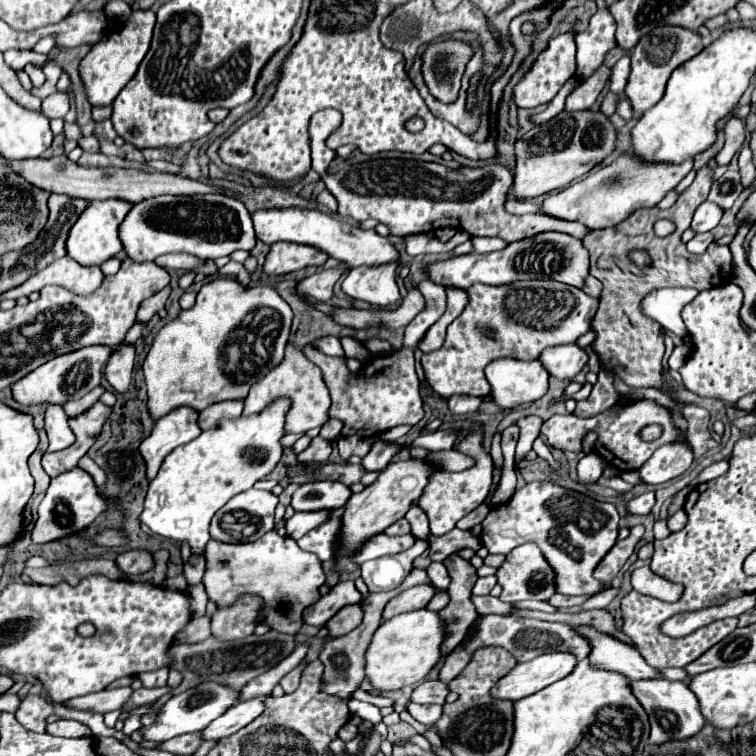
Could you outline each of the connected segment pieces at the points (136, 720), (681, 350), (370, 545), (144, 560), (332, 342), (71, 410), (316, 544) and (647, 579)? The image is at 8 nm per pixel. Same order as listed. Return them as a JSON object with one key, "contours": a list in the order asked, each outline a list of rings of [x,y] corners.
{"contours":[[[[146,705],[144,709],[140,707],[140,709],[136,709],[134,713],[132,713],[132,717],[130,719],[126,719],[126,723],[124,723],[124,729],[122,729],[122,733],[126,735],[126,737],[130,737],[132,735],[132,731],[136,731],[136,729],[140,729],[142,727],[142,723],[140,723],[140,717],[144,715],[144,713],[148,713],[152,709],[152,705]]],[[[676,345],[674,351],[672,351],[672,355],[670,355],[670,359],[668,359],[670,369],[674,369],[674,371],[680,369],[680,365],[684,365],[684,361],[688,359],[688,353],[690,353],[688,345]]],[[[380,533],[378,537],[372,537],[354,559],[358,563],[364,563],[368,559],[378,559],[384,555],[396,555],[396,553],[402,553],[404,549],[410,549],[415,540],[416,538],[412,534],[388,537],[386,533]]],[[[134,549],[134,551],[120,553],[116,557],[116,563],[130,577],[130,575],[140,575],[140,573],[150,571],[154,567],[154,557],[146,549]]],[[[322,337],[322,339],[314,341],[314,345],[316,345],[322,353],[326,353],[326,355],[344,355],[338,337]]],[[[96,387],[96,389],[92,389],[86,397],[82,397],[80,401],[68,401],[68,405],[64,405],[66,415],[68,415],[68,417],[76,417],[76,415],[84,413],[88,407],[92,407],[92,405],[100,399],[100,395],[102,395],[104,391],[106,391],[104,387]]],[[[336,509],[330,517],[328,523],[308,531],[304,537],[298,539],[298,547],[304,551],[310,551],[318,555],[322,563],[334,563],[334,545],[336,545],[336,535],[340,531],[340,517],[344,509]]],[[[648,565],[632,571],[632,587],[642,595],[648,595],[670,603],[676,602],[684,591],[684,586],[680,583],[672,583],[666,577],[654,575]]]]}

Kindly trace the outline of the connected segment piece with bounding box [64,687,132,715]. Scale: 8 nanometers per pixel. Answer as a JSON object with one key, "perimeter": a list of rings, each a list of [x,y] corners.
{"perimeter":[[[124,687],[124,689],[104,689],[104,691],[96,691],[84,697],[76,697],[76,699],[68,699],[64,701],[68,705],[68,709],[78,709],[78,711],[94,711],[94,713],[108,713],[114,709],[120,709],[126,699],[130,697],[132,689]]]}

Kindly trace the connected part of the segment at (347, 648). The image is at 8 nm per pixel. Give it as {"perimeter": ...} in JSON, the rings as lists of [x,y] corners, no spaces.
{"perimeter":[[[412,569],[412,573],[404,579],[404,583],[400,585],[400,587],[396,587],[396,589],[392,589],[392,591],[384,591],[384,593],[370,593],[366,599],[364,599],[364,603],[362,603],[362,613],[364,613],[364,617],[362,617],[362,623],[354,629],[354,631],[350,631],[348,635],[344,635],[344,637],[336,637],[336,639],[328,639],[326,643],[324,643],[324,647],[322,647],[322,651],[320,651],[320,661],[324,663],[324,681],[328,683],[324,689],[326,689],[326,693],[332,693],[332,695],[338,695],[338,697],[350,697],[350,693],[354,691],[354,689],[358,689],[358,685],[362,683],[362,679],[364,679],[364,651],[366,651],[366,647],[368,647],[368,643],[370,643],[370,639],[372,639],[372,633],[378,629],[378,625],[380,625],[380,621],[382,621],[382,609],[384,609],[384,605],[392,599],[392,597],[396,597],[398,593],[402,593],[404,589],[410,589],[412,585],[432,585],[432,581],[428,579],[428,575],[426,575],[426,571],[424,569]]]}

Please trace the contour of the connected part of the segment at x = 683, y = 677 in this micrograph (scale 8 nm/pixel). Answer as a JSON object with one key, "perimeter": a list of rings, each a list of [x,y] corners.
{"perimeter":[[[664,668],[661,670],[661,676],[670,680],[677,680],[686,683],[691,679],[683,668]]]}

